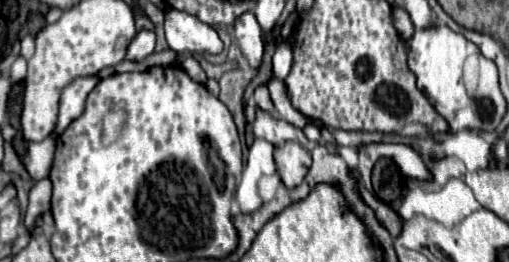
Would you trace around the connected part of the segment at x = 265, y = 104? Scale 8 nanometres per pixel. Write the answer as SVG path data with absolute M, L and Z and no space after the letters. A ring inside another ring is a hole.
M261 84L261 86L255 88L253 100L255 100L255 104L257 104L261 110L269 112L271 116L275 116L275 106L273 106L273 102L271 102L271 96L269 96L269 90L267 90L265 84Z

